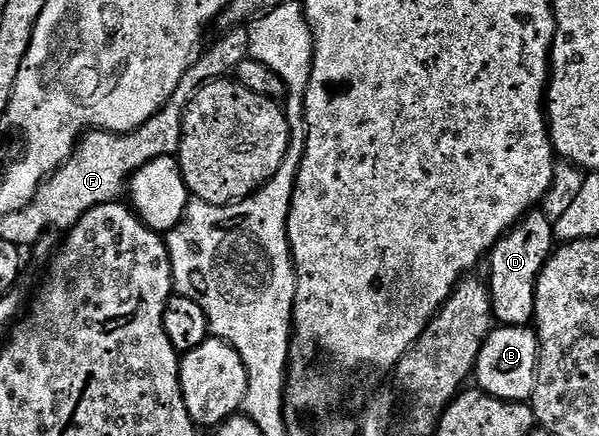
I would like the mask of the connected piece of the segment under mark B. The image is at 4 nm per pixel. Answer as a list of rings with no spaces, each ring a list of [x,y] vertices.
[[[503,326],[491,329],[474,360],[472,373],[477,389],[505,402],[529,403],[538,367],[538,336],[530,326]]]

